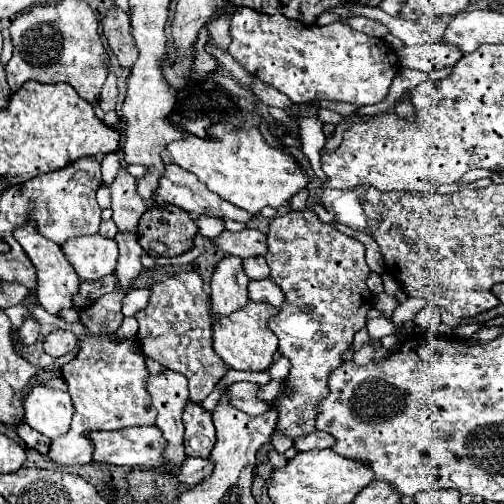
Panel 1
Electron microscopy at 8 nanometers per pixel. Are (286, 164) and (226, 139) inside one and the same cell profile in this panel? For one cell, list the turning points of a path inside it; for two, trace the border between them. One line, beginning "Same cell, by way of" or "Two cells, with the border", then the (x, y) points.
Same cell, by way of (248, 172), (224, 148)

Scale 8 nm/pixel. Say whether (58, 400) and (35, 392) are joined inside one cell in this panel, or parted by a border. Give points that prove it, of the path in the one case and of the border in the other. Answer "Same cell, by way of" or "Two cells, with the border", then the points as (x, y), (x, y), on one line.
Same cell, by way of (47, 397)

